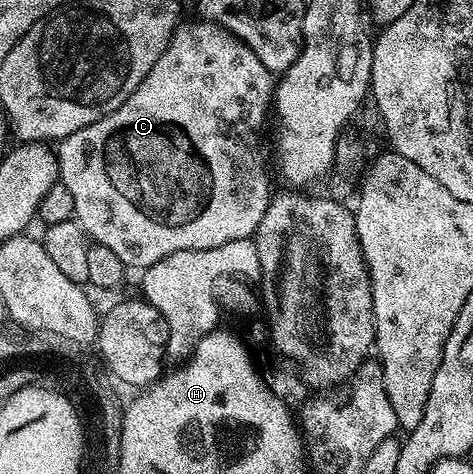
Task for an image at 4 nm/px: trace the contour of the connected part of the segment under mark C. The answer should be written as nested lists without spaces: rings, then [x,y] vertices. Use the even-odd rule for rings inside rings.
[[[180,23],[172,34],[167,49],[161,54],[161,58],[157,58],[153,70],[145,74],[137,90],[129,94],[129,98],[117,111],[93,122],[93,126],[85,126],[69,134],[57,144],[59,179],[67,187],[69,194],[73,194],[74,219],[78,220],[94,243],[109,246],[109,250],[113,250],[113,254],[117,254],[117,258],[121,258],[121,262],[128,269],[148,268],[153,266],[153,262],[161,262],[161,258],[179,250],[209,250],[225,242],[254,237],[261,218],[265,218],[265,210],[273,199],[271,180],[267,177],[267,160],[263,157],[262,146],[259,145],[259,135],[262,134],[263,123],[266,122],[267,116],[269,120],[269,113],[273,108],[276,77],[261,62],[261,58],[257,58],[257,54],[253,54],[253,50],[249,50],[229,30],[219,24],[198,23]]]

